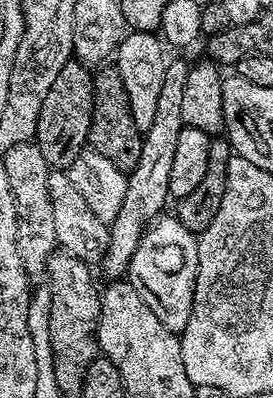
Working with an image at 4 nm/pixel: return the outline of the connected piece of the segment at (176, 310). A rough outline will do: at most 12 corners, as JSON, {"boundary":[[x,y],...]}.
{"boundary":[[178,218],[143,232],[126,278],[165,329],[189,325],[199,241]]}

